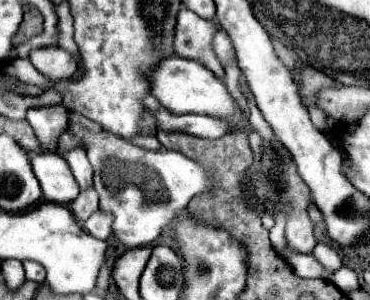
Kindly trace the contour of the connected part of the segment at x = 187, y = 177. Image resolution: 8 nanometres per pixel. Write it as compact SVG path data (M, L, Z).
M67 114L65 130L81 140L93 166L93 184L99 194L99 206L115 216L113 234L127 248L151 244L195 194L211 188L209 172L181 152L165 148L145 150L107 130L93 132L81 126L73 114Z

